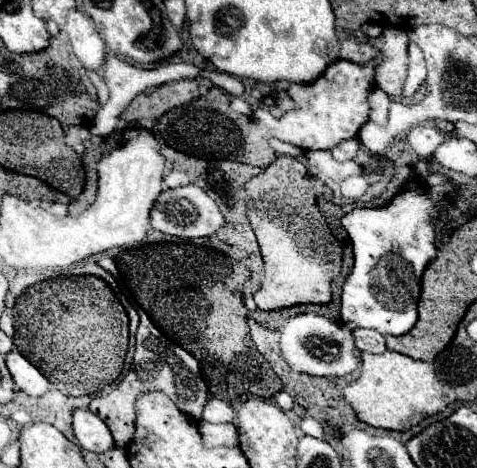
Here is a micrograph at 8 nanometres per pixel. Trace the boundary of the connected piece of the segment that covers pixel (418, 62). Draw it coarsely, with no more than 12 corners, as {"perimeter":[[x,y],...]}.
{"perimeter":[[408,43],[410,69],[404,97],[413,96],[426,79],[424,55]]}

